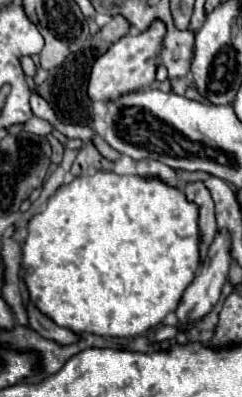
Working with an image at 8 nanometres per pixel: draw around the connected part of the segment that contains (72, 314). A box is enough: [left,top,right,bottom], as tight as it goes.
[22,173,198,337]

